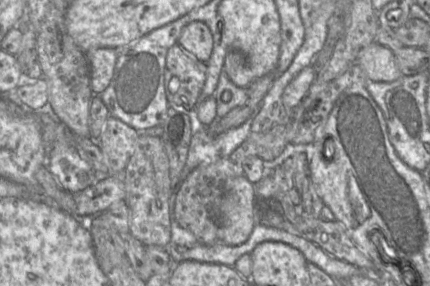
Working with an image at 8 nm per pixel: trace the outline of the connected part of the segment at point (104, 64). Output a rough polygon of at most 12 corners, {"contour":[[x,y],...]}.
{"contour":[[117,49],[86,52],[94,94],[110,84]]}

